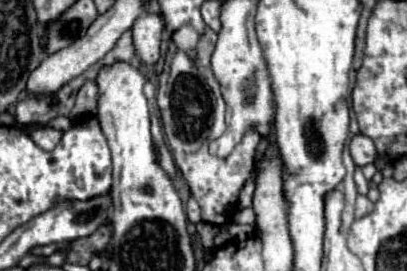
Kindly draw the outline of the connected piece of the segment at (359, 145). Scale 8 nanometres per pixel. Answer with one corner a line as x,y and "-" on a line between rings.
351,134
349,138
349,152
357,166
373,164
375,162
375,146
373,140
365,134

